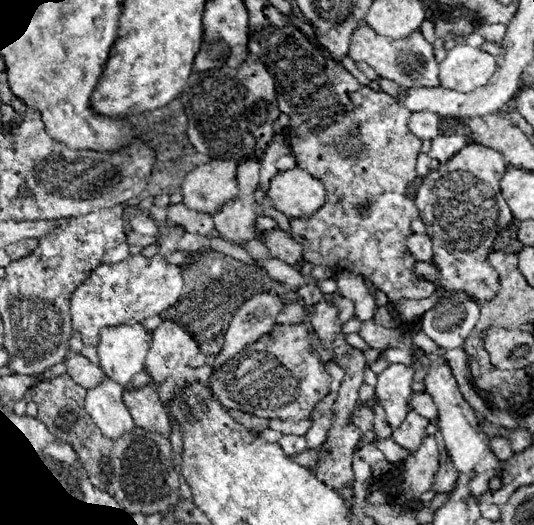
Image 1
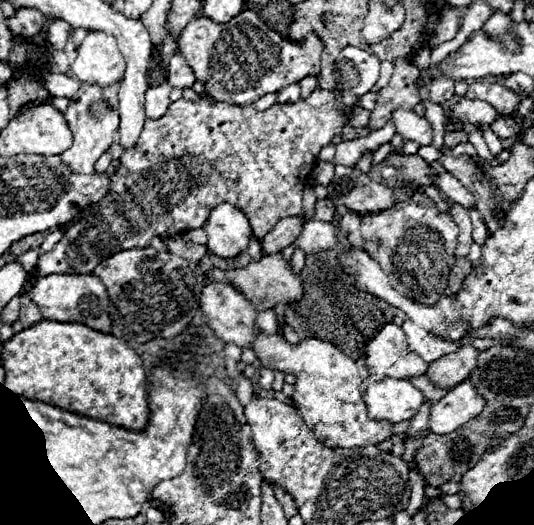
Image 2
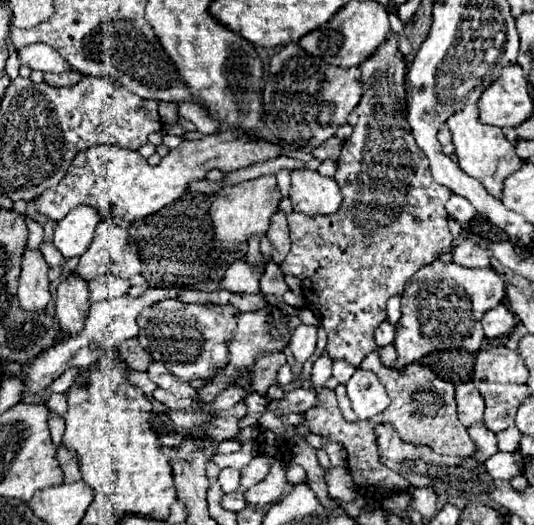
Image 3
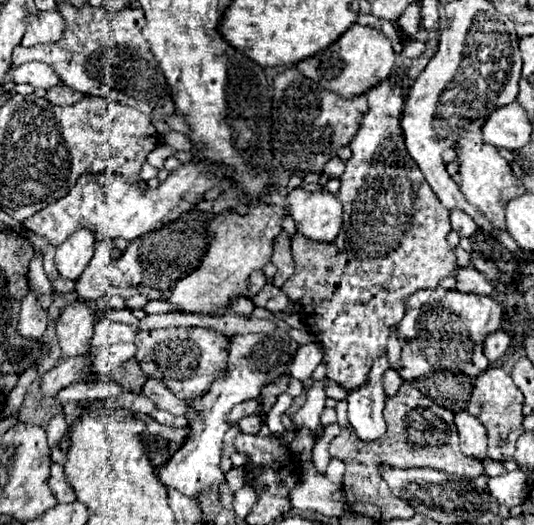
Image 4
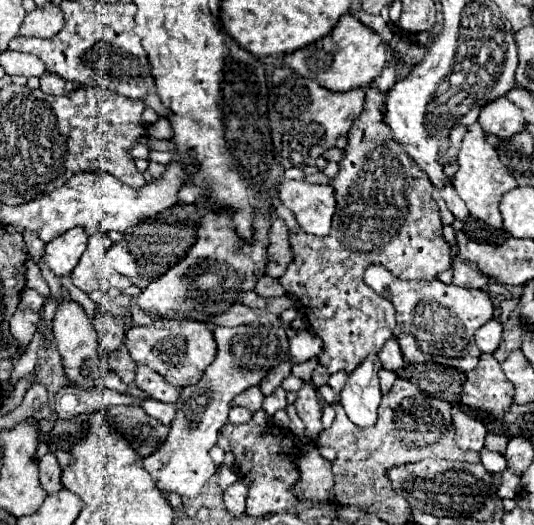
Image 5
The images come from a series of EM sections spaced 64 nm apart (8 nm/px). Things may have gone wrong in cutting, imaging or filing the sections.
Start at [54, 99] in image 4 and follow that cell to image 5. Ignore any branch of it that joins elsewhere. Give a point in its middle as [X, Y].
[51, 84]

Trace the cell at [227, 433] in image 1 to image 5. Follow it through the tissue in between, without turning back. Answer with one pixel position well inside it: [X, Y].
[123, 516]

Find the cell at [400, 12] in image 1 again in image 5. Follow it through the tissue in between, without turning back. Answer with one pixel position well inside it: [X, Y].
[501, 118]

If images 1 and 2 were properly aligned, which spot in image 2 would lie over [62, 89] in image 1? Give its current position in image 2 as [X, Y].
[128, 463]

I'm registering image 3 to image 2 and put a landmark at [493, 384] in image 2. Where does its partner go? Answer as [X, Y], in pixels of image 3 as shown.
[31, 318]

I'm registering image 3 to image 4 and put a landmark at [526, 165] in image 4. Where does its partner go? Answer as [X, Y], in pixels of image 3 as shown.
[524, 141]

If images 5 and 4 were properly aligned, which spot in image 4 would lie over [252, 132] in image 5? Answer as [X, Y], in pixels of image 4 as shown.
[259, 141]

